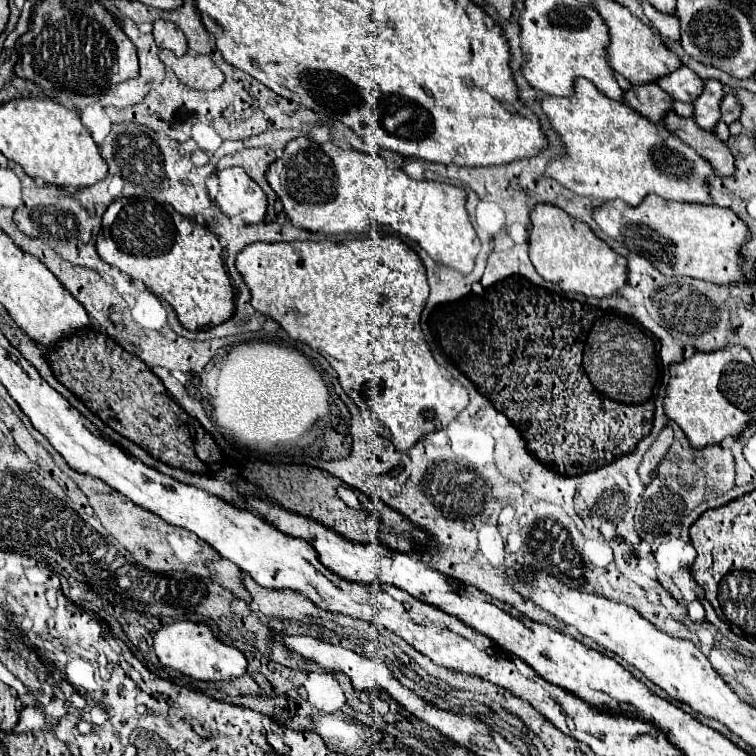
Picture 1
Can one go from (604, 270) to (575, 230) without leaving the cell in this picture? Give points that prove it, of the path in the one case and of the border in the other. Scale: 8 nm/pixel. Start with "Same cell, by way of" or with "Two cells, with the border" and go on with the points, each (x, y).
Same cell, by way of (593, 249)

